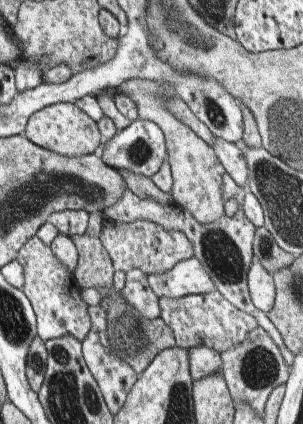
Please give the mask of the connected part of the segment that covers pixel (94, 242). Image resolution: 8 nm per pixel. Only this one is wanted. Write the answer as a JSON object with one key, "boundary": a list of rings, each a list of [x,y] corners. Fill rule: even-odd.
{"boundary":[[[91,213],[86,231],[71,237],[78,250],[73,276],[81,289],[111,289],[114,285],[116,270],[100,239],[102,221],[101,213]]]}

